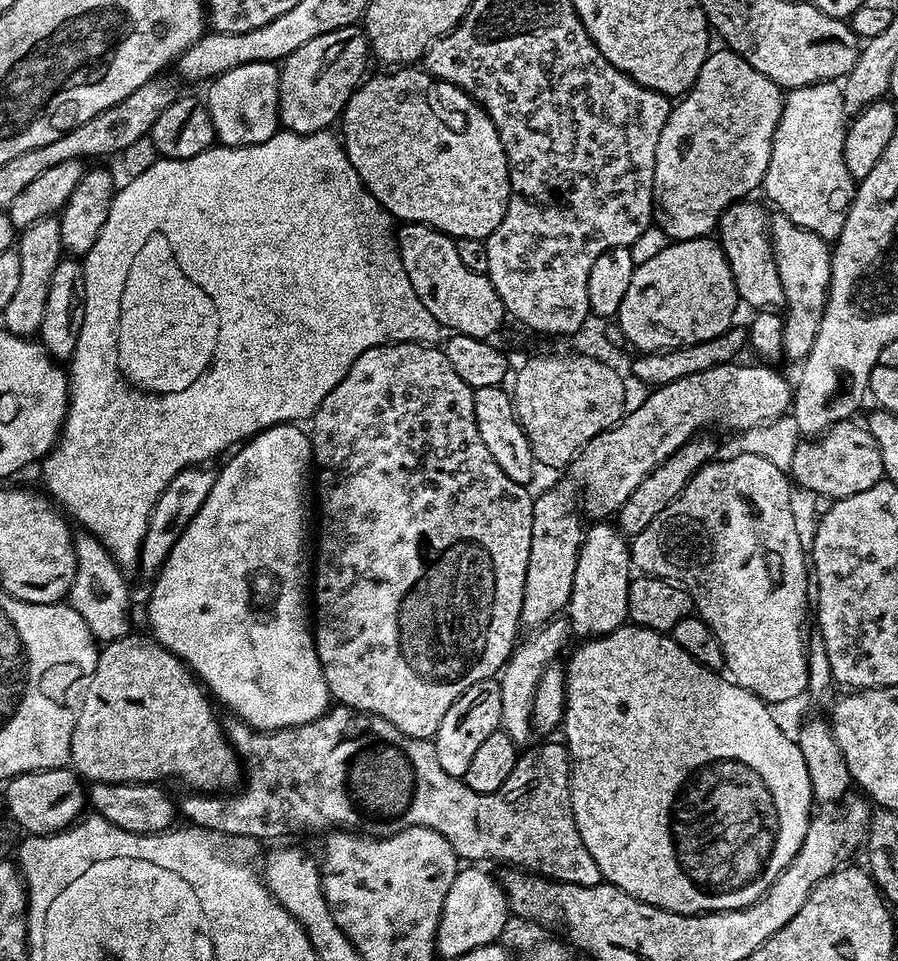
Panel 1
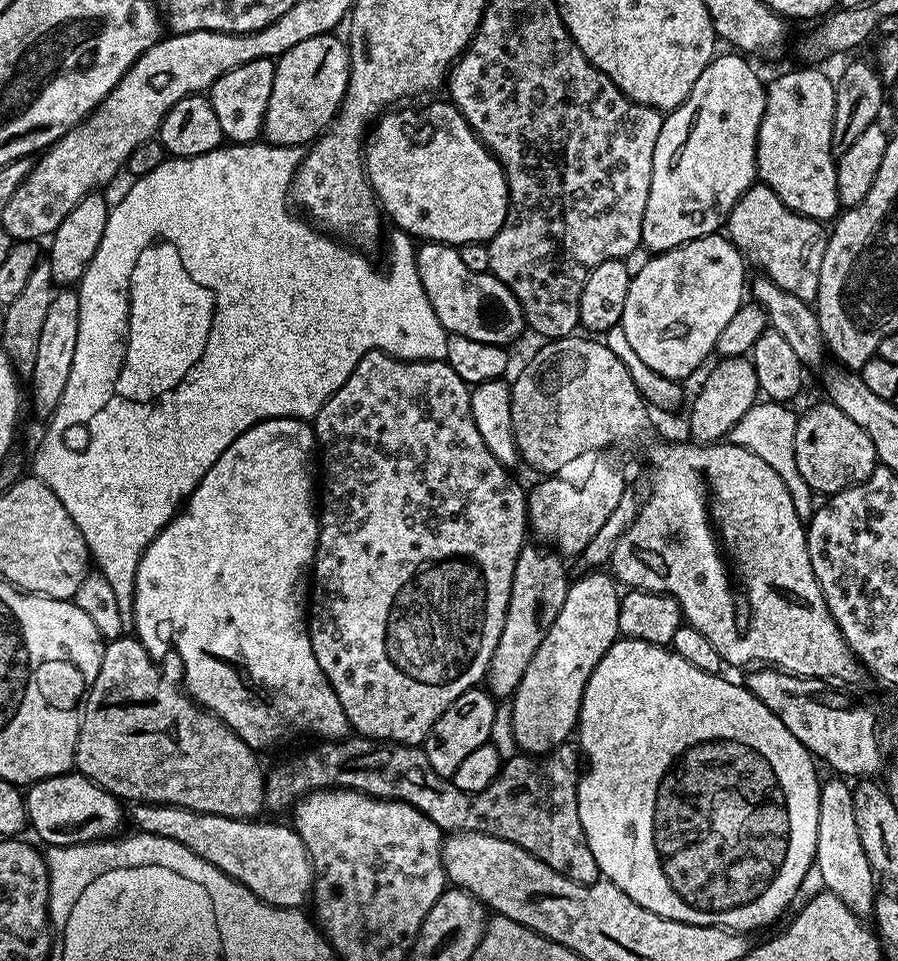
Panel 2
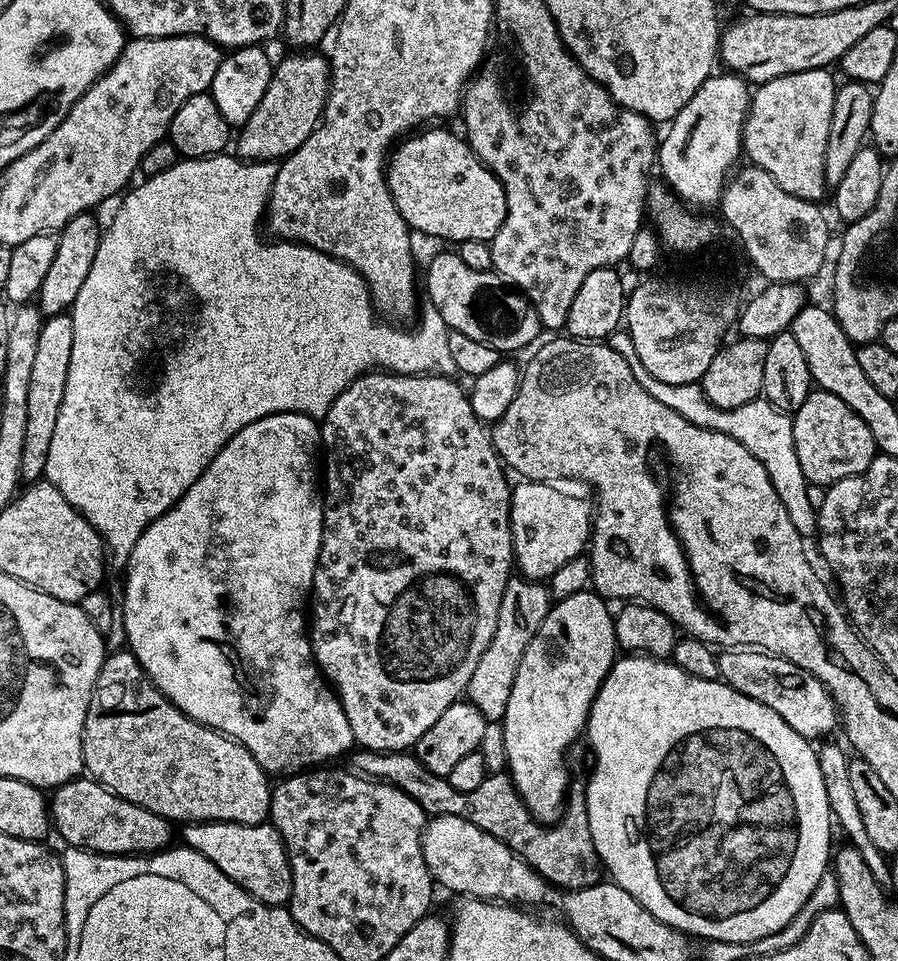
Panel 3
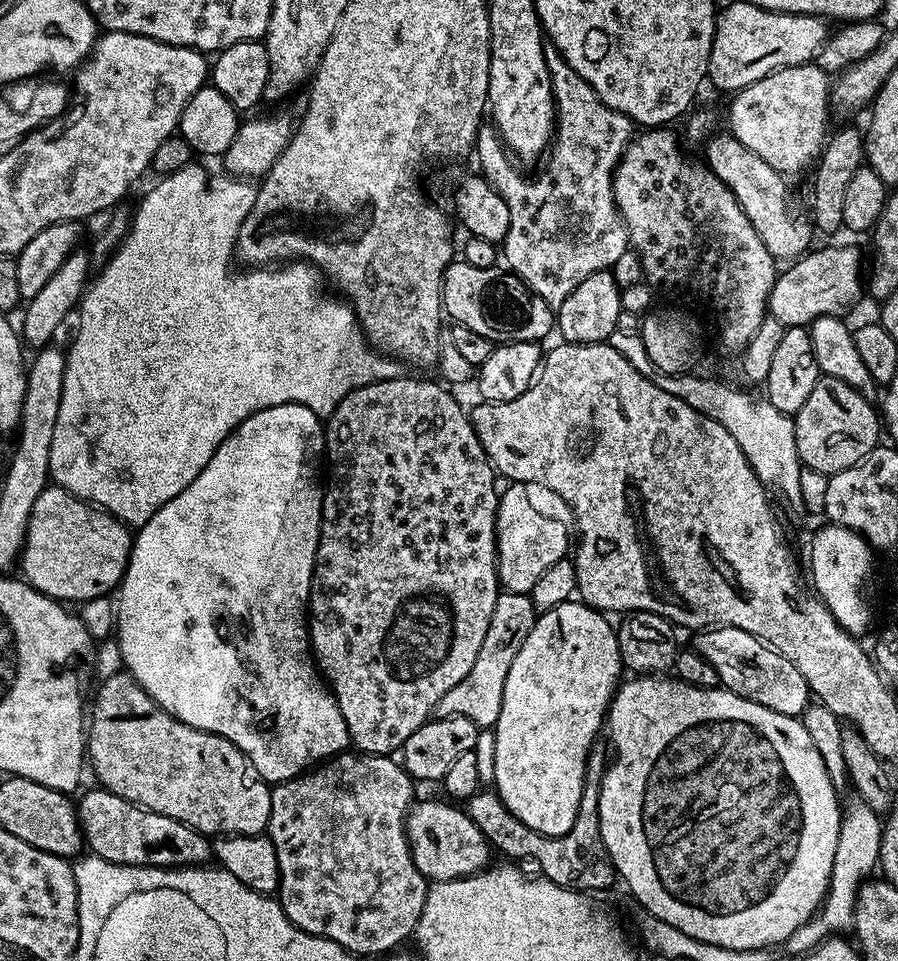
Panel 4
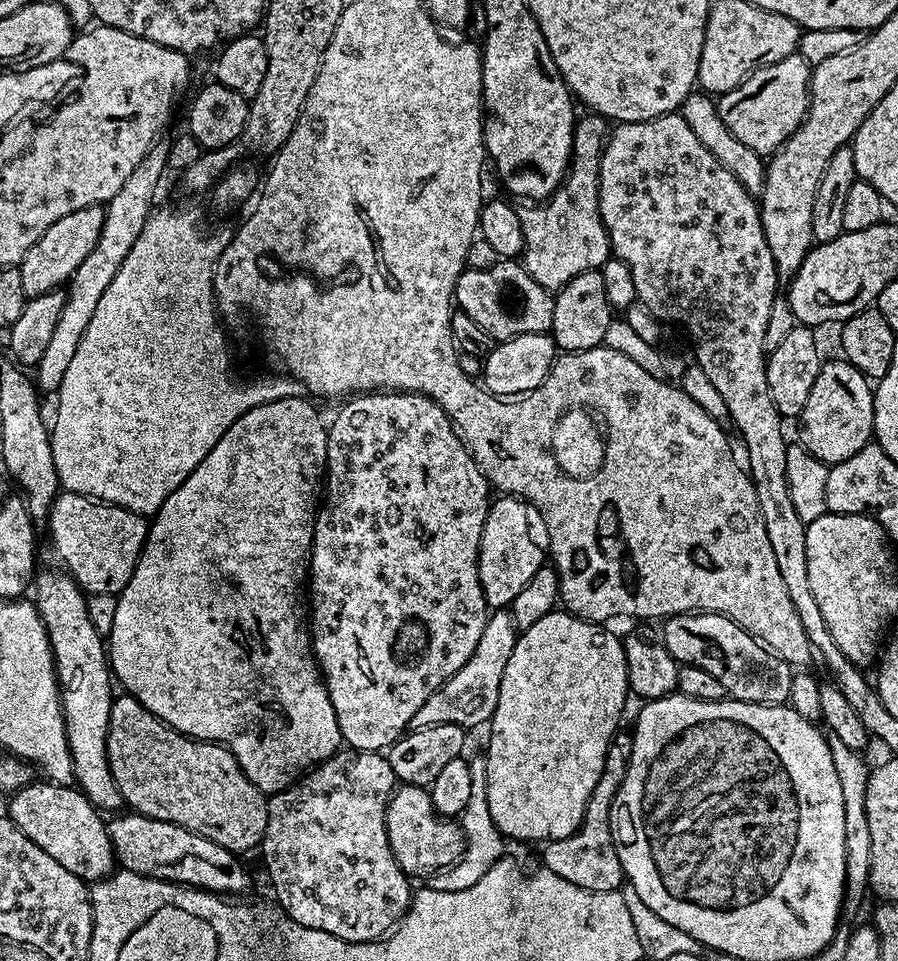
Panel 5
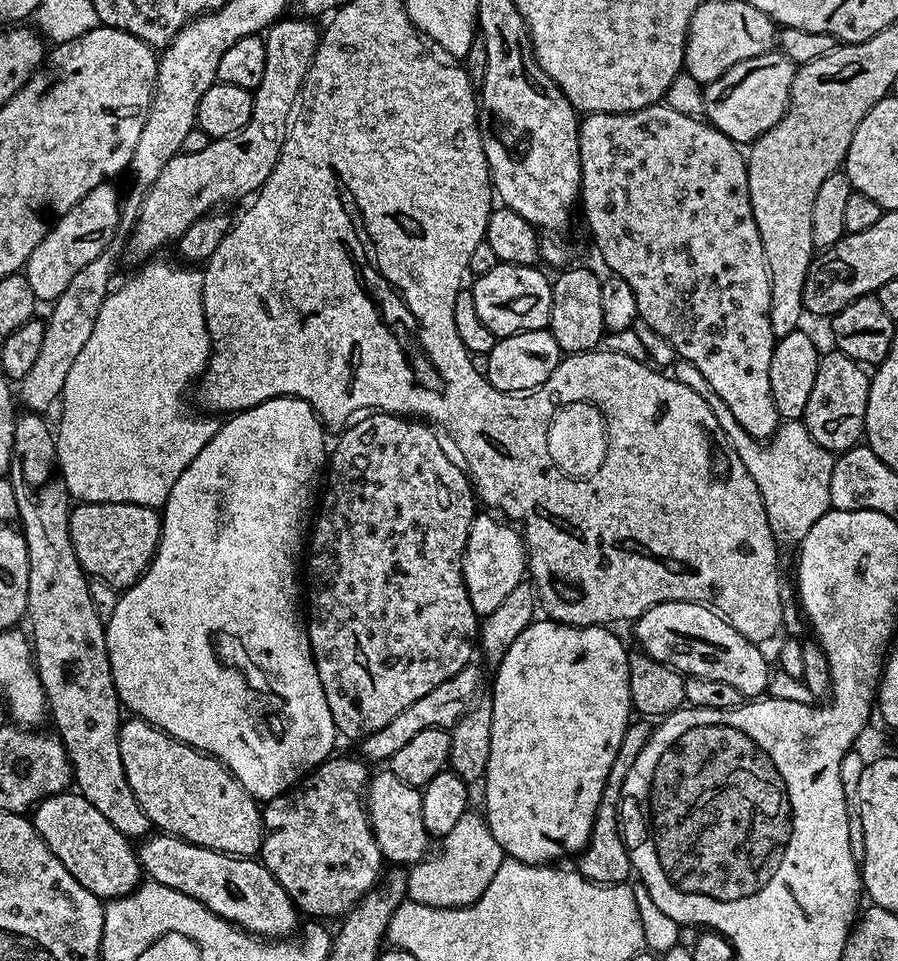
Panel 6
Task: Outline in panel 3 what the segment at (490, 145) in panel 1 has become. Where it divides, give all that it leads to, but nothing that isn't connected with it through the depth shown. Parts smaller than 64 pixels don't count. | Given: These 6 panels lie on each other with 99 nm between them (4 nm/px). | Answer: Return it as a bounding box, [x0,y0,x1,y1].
[386,126,506,242]

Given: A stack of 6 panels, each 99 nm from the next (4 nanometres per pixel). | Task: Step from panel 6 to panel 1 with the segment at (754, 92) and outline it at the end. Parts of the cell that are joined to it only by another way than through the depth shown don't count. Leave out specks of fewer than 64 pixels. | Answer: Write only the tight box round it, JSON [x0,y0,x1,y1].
[762,80,857,242]

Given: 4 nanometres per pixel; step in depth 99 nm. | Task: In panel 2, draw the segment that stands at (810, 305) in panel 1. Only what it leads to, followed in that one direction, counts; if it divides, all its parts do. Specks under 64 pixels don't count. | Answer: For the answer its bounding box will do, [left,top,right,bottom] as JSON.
[726,182,828,302]

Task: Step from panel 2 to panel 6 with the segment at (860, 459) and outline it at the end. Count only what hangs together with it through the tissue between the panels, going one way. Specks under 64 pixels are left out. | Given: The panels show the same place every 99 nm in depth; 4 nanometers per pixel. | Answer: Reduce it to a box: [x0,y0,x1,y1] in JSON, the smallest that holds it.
[802,350,869,454]

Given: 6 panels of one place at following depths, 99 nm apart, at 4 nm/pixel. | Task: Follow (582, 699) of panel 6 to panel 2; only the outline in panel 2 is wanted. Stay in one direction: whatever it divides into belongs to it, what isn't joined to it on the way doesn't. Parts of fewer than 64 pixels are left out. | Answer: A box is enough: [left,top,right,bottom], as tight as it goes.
[510,570,621,754]

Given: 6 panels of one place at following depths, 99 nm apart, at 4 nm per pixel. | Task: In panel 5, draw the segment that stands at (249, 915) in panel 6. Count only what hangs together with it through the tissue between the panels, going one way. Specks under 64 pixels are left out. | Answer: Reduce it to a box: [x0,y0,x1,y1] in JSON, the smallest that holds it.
[107,810,248,894]

